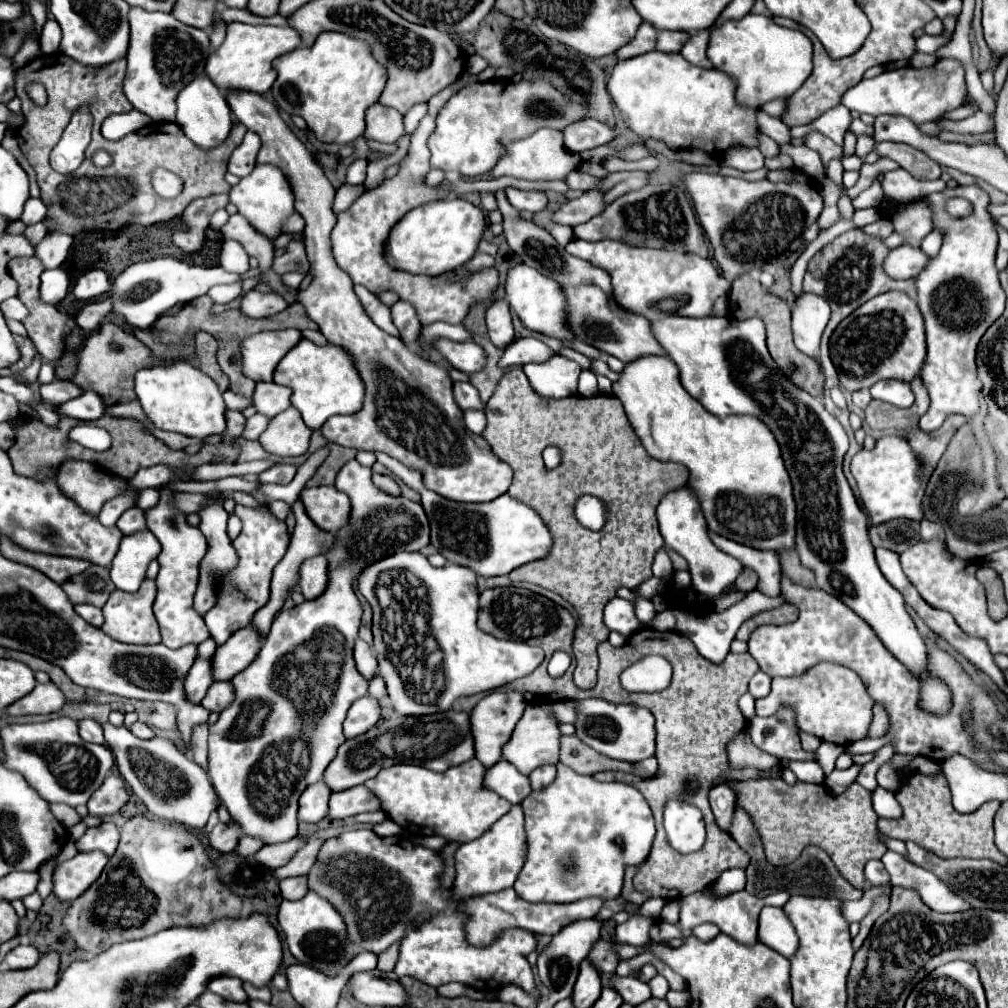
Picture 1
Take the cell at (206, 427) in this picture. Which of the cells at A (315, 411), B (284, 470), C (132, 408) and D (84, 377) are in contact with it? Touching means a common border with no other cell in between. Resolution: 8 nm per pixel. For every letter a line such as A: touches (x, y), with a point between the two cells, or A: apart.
A: apart
B: apart
C: touches (140, 404)
D: touches (134, 383)

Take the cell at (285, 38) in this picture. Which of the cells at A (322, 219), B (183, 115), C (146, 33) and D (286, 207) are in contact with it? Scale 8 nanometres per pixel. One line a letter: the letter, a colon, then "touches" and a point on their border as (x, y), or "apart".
A: touches (245, 92)
B: touches (214, 84)
C: touches (205, 63)
D: apart

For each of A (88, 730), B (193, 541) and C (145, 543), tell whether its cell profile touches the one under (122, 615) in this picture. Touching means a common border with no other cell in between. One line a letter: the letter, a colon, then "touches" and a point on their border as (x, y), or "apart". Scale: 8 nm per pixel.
A: apart
B: touches (153, 612)
C: touches (130, 591)

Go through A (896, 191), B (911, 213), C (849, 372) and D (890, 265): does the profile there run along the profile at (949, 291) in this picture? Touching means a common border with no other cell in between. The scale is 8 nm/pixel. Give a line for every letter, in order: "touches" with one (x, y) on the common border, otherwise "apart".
A: touches (934, 192)
B: touches (930, 213)
C: touches (924, 331)
D: touches (922, 268)

